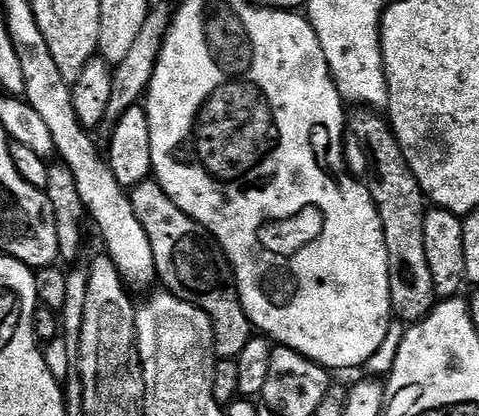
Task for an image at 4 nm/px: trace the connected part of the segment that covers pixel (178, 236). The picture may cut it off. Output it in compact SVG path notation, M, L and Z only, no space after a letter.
M154 179L134 186L129 196L141 227L145 227L145 235L149 235L155 271L158 280L163 280L162 288L209 315L215 332L216 358L238 359L241 351L245 351L245 343L252 339L253 326L243 309L231 267L214 237L192 217L185 215Z

